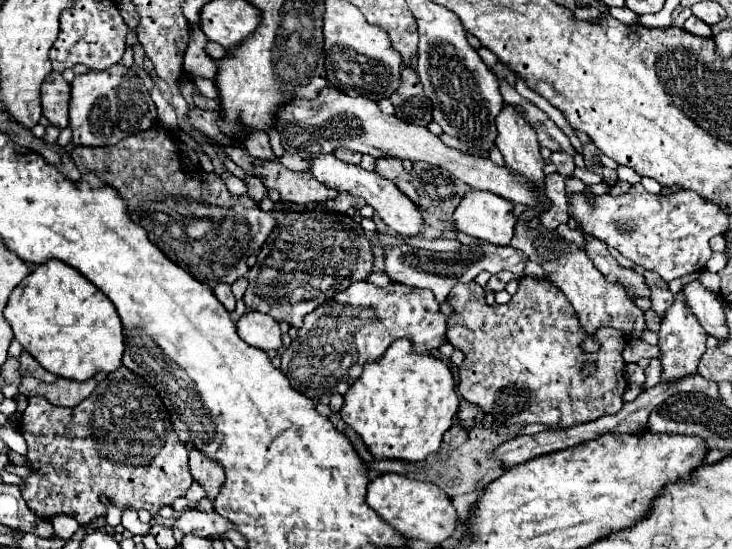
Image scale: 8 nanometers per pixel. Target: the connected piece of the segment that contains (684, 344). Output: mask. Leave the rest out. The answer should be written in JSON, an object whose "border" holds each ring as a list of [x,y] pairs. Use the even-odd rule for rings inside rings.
{"border":[[[677,293],[673,305],[667,309],[667,313],[663,317],[661,331],[659,331],[661,365],[663,365],[661,381],[675,381],[675,379],[697,373],[697,363],[705,351],[705,341],[707,341],[705,329],[699,325],[699,321],[695,321],[695,315],[683,305],[683,295]]]}

